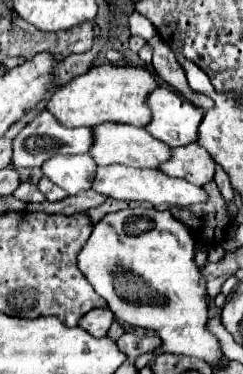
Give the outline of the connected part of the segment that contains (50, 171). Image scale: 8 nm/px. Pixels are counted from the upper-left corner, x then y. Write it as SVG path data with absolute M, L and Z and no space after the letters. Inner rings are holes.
M88 154L54 156L54 160L46 160L46 164L42 164L42 172L68 194L78 194L90 188L96 164Z

